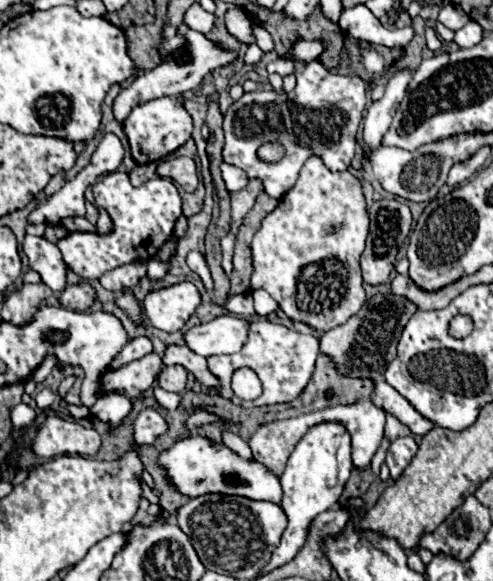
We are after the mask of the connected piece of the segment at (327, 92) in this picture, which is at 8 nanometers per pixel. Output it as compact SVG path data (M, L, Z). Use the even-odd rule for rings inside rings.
M318 60L312 64L300 64L296 68L296 88L290 94L276 94L274 90L254 90L246 92L238 102L230 106L230 110L224 116L224 162L242 168L248 178L258 178L262 180L264 192L272 198L282 198L298 180L300 168L304 166L306 158L312 154L324 156L324 164L332 172L342 172L350 168L350 162L356 152L356 132L358 124L362 120L362 110L366 108L366 84L358 76L342 76L342 74L332 74L328 72ZM268 140L278 140L286 146L286 156L282 158L280 164L264 164L258 160L256 150L262 142Z

